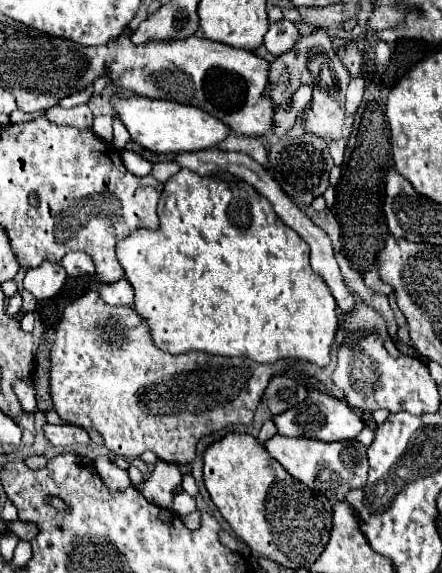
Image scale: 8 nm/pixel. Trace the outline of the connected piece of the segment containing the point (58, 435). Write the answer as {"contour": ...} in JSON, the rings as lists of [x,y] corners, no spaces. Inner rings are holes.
{"contour":[[[46,424],[44,426],[44,436],[50,444],[54,446],[74,446],[74,444],[88,444],[90,436],[82,428],[74,426],[58,426],[58,424]]]}

